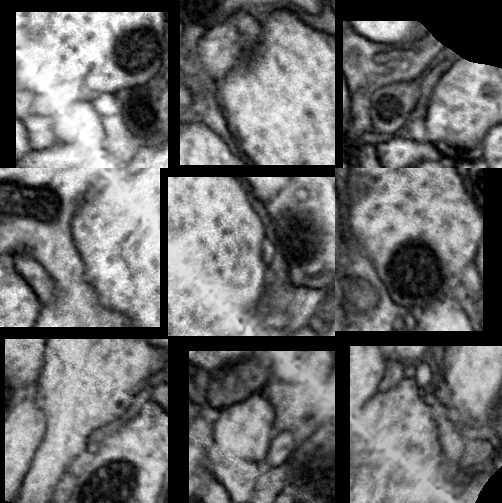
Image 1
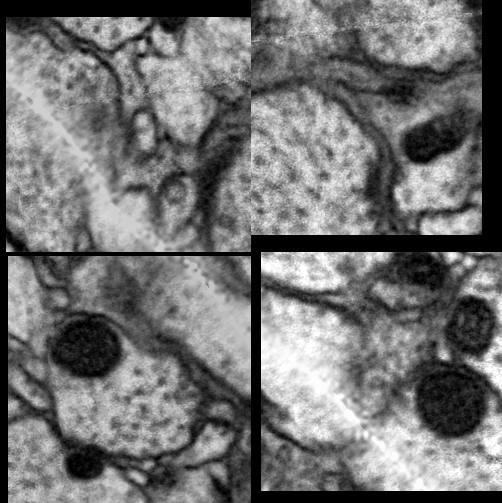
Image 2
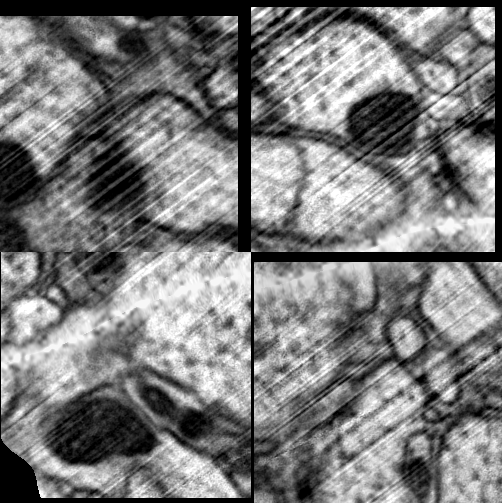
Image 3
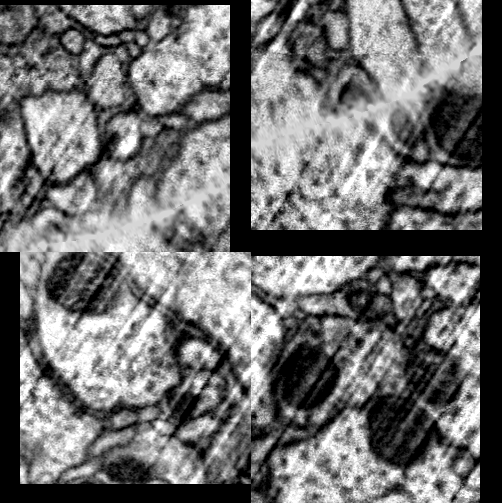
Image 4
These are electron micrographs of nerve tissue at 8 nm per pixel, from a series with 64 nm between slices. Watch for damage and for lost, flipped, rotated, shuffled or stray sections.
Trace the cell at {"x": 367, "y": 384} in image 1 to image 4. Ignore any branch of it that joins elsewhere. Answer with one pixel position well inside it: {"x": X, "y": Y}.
{"x": 61, "y": 128}

